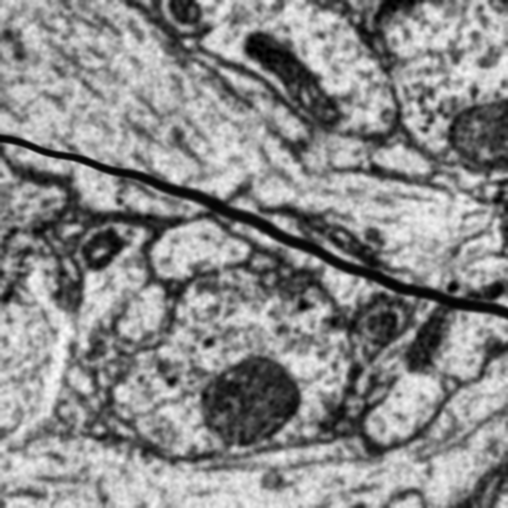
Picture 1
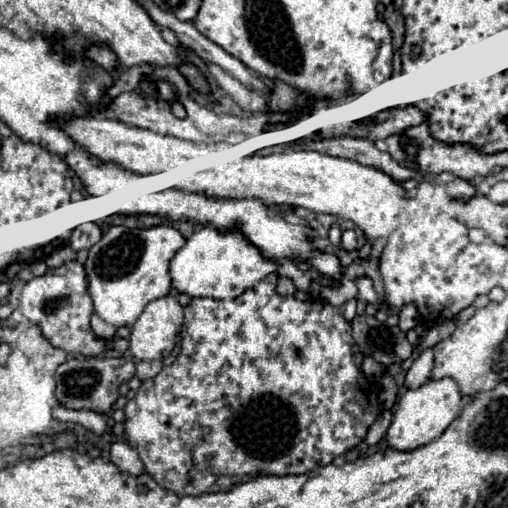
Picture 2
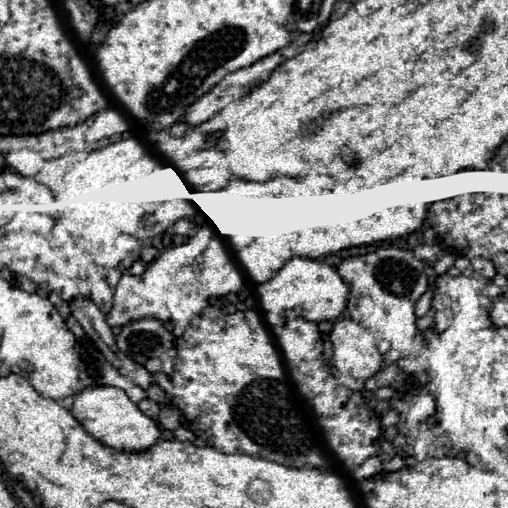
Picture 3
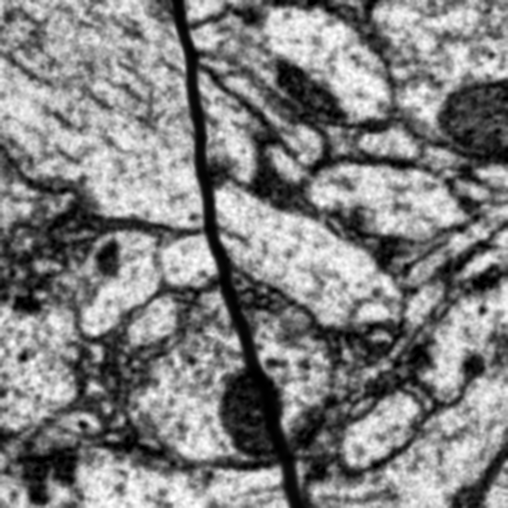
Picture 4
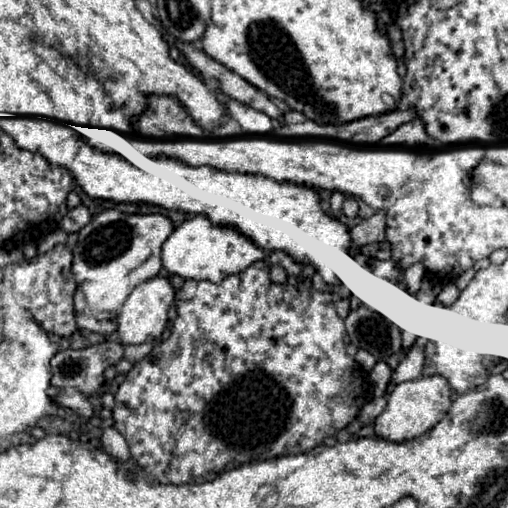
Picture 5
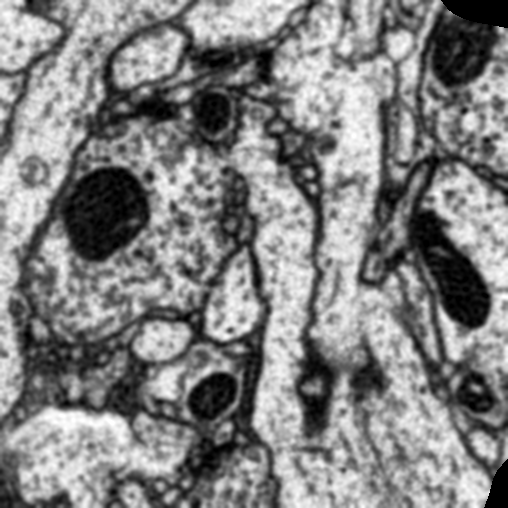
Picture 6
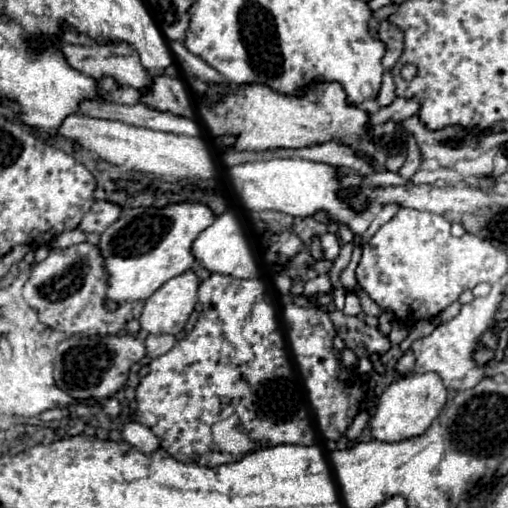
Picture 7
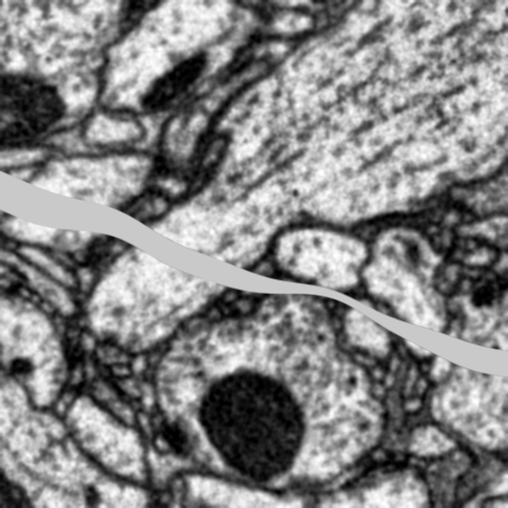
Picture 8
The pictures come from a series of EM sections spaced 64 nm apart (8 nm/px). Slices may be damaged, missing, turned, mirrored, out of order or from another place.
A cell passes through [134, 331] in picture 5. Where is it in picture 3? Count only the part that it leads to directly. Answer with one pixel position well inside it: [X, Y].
[354, 352]

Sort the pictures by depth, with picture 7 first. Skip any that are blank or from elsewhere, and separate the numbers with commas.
7, 2, 5, 6, 3, 1, 4, 8

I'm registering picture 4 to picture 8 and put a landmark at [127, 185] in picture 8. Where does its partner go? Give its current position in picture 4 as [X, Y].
[371, 198]

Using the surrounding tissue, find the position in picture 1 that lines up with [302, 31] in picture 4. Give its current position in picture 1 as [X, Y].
[315, 39]

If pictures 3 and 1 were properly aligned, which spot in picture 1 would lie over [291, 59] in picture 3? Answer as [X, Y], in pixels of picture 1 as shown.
[197, 65]

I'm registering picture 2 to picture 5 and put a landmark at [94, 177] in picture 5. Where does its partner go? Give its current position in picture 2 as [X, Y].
[92, 180]

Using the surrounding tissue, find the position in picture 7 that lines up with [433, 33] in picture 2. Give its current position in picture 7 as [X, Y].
[427, 53]

